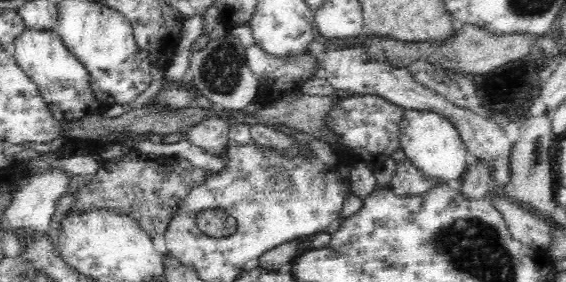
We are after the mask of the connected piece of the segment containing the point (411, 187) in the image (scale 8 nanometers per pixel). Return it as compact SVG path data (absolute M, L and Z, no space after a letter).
M404 155L396 163L396 169L388 186L394 193L413 196L429 192L430 189L446 183L451 182L446 181L446 178L427 174L418 168L412 159Z

